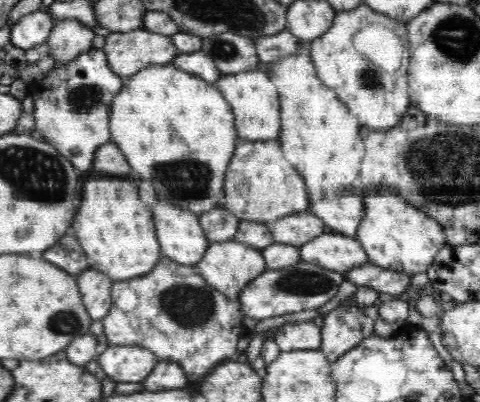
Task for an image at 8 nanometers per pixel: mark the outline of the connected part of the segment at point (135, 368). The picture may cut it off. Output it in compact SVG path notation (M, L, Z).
M108 345L101 349L97 360L108 377L118 386L140 383L148 377L158 363L156 355L142 346Z

